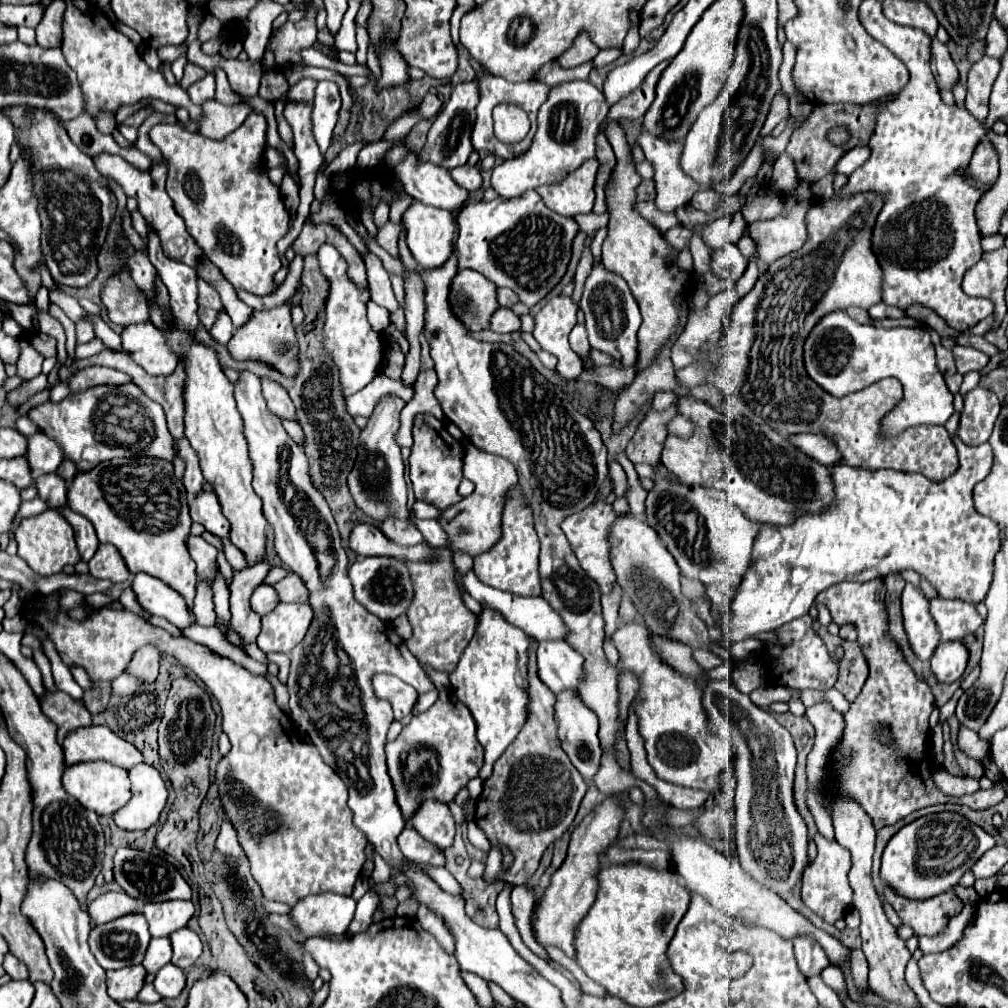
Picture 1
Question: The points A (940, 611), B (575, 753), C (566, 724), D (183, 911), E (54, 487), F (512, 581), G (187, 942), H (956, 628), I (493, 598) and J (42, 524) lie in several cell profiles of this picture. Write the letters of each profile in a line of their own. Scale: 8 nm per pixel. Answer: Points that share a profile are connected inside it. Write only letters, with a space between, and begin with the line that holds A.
A H
B C
D
E
F
G
I
J

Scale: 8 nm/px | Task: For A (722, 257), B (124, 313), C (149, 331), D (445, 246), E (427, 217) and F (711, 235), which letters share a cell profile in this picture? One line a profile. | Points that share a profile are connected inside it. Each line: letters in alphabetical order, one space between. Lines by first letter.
A
B
C
D E
F

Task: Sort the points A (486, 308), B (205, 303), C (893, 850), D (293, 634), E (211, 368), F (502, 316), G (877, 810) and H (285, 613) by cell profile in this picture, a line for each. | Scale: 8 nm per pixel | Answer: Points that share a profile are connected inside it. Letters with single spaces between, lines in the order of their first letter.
A
B
C
D H
E
F
G

